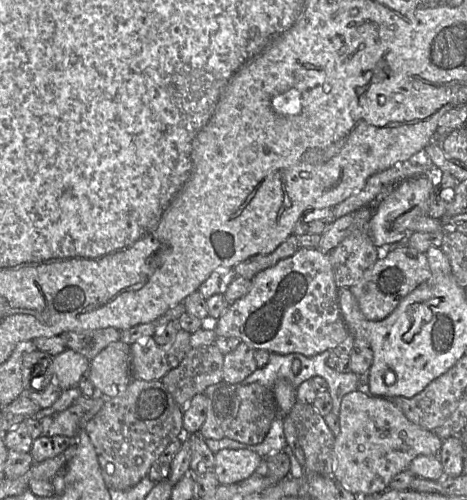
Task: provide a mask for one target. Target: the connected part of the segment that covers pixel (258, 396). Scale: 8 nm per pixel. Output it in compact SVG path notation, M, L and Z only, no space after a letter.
M254 382L237 388L239 410L225 436L245 444L260 444L265 439L278 408L271 389Z

